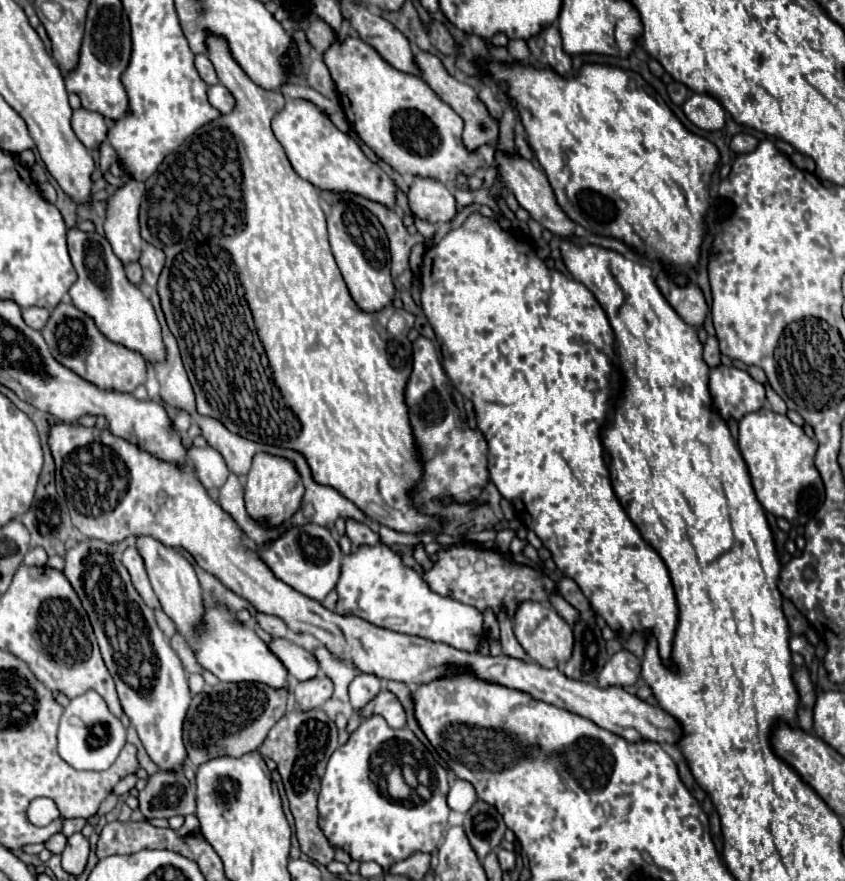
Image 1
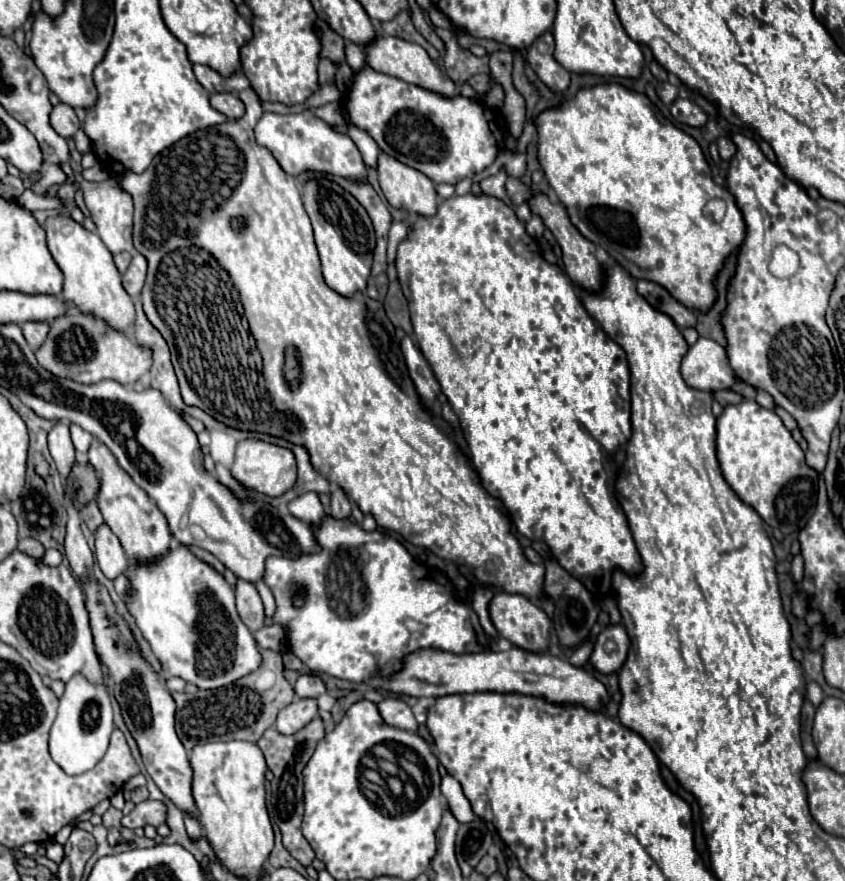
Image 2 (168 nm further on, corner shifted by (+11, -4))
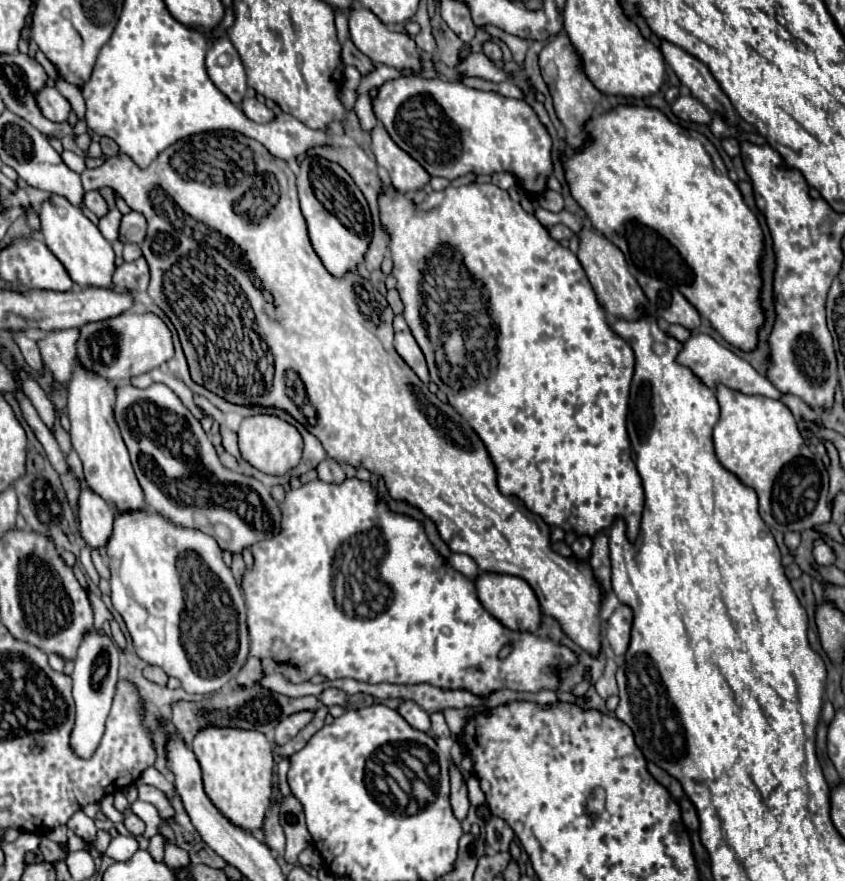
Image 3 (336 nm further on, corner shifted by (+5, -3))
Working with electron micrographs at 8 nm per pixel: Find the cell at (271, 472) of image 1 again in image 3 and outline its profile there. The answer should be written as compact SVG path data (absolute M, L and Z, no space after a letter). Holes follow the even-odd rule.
M255 414L243 418L239 426L239 450L243 458L265 474L285 474L301 460L303 438L297 428L273 414Z

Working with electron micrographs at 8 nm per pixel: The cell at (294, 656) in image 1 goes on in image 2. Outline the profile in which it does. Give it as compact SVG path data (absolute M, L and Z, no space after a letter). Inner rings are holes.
M301 673L293 685L297 697L319 697L325 693L325 683L315 673Z

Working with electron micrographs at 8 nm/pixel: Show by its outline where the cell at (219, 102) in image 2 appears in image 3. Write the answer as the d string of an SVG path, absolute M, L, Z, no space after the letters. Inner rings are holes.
M245 98L241 104L241 110L245 112L245 116L249 116L255 122L271 122L275 118L275 114L257 98Z

